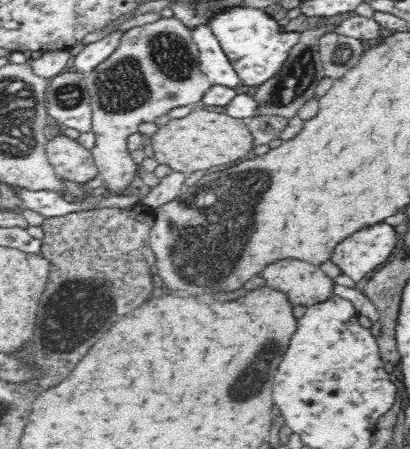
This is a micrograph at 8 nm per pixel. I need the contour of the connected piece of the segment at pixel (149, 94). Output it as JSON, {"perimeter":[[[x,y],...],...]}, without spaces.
{"perimeter":[[[163,18],[152,24],[132,28],[120,35],[114,52],[103,60],[92,72],[83,73],[92,108],[91,132],[96,134],[96,144],[91,149],[93,161],[98,169],[98,177],[104,182],[106,190],[125,194],[131,191],[130,184],[136,180],[138,165],[128,150],[128,136],[138,132],[140,124],[154,122],[156,118],[168,114],[178,106],[200,103],[213,82],[200,70],[199,50],[192,38],[193,30],[180,20]]]}

